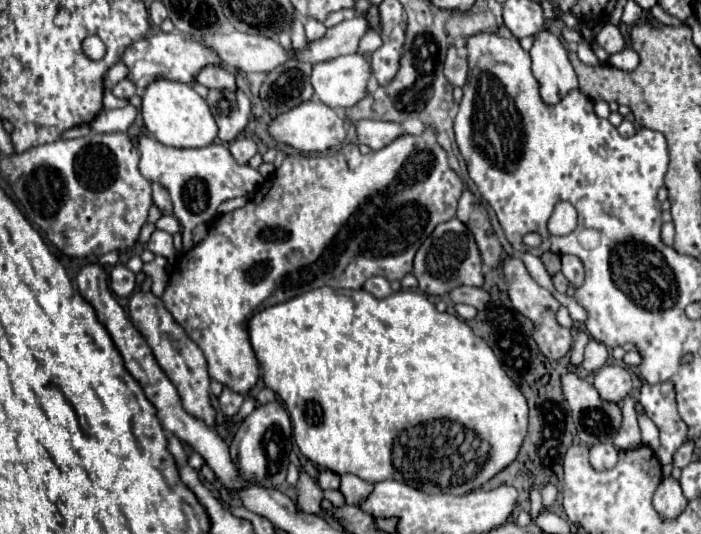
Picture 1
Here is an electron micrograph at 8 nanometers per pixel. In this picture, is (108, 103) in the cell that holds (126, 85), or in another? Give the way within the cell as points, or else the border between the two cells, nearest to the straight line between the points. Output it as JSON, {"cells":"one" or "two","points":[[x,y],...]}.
{"cells":"two","points":[[112,91],[116,98],[128,99]]}

